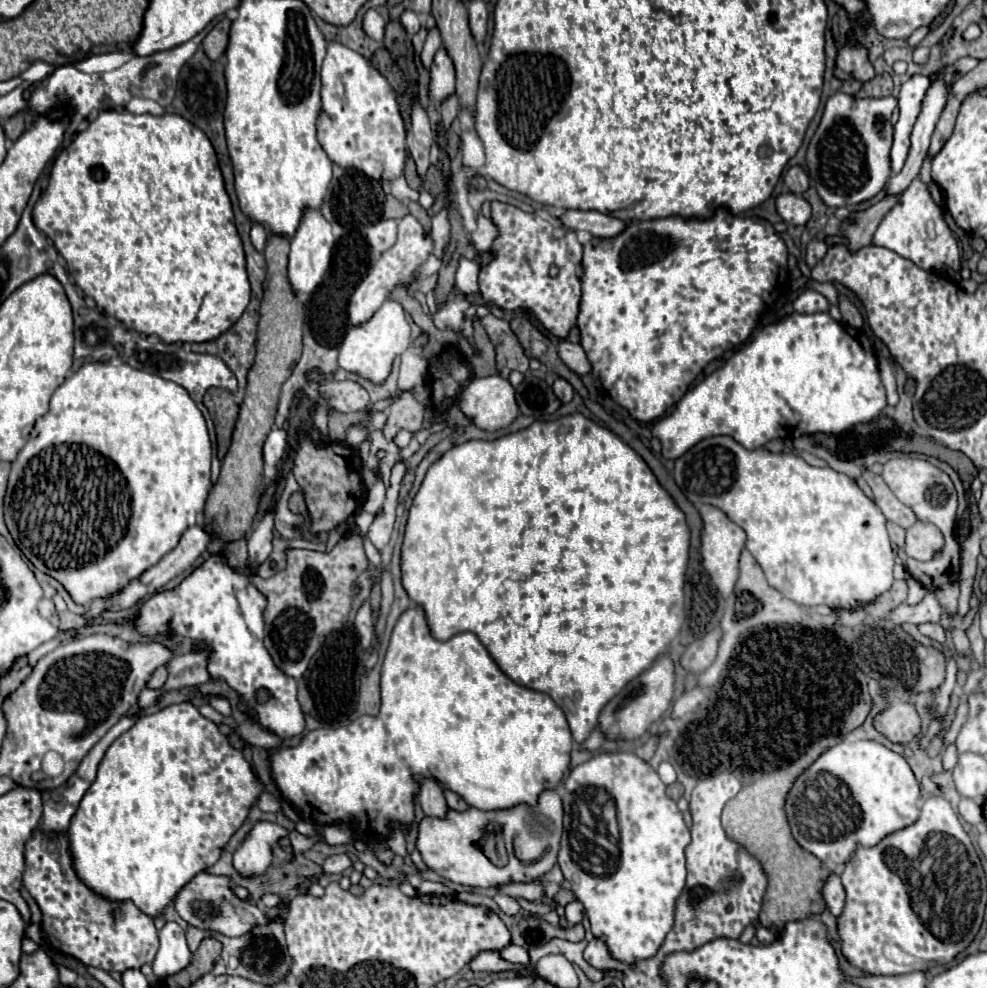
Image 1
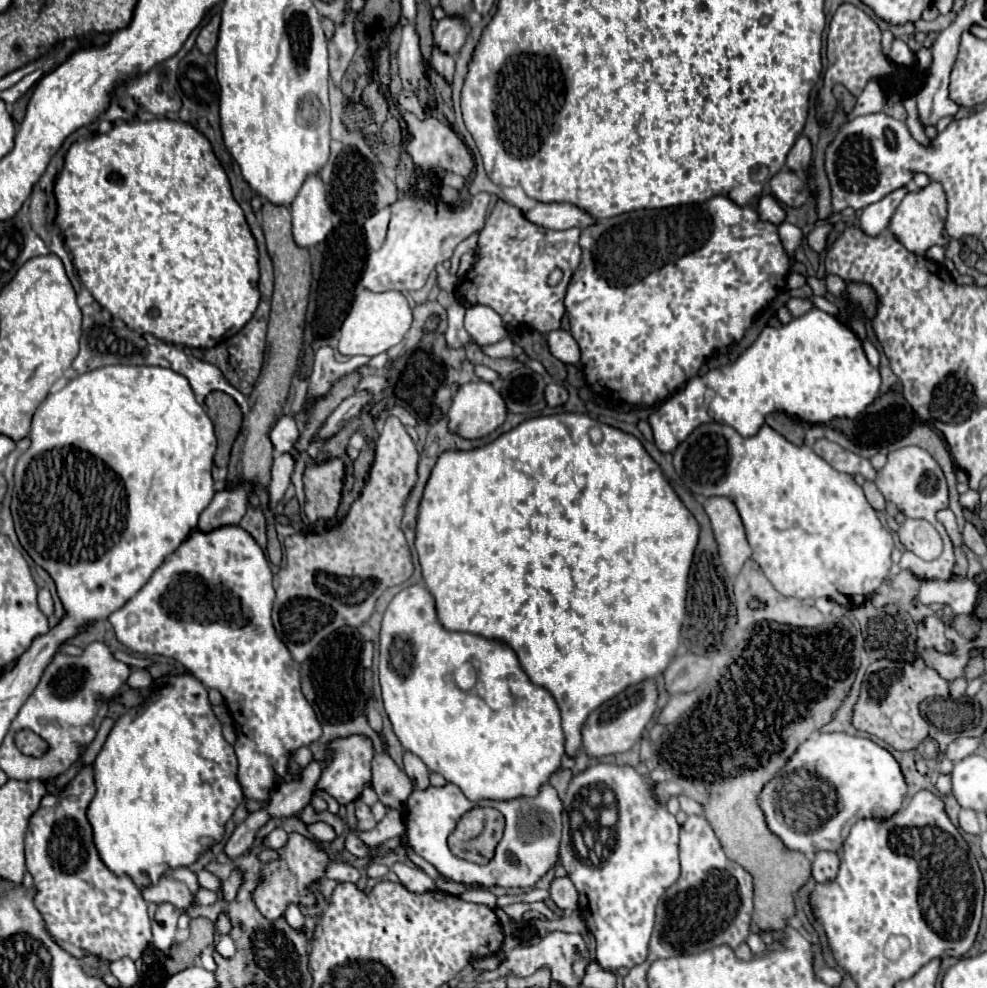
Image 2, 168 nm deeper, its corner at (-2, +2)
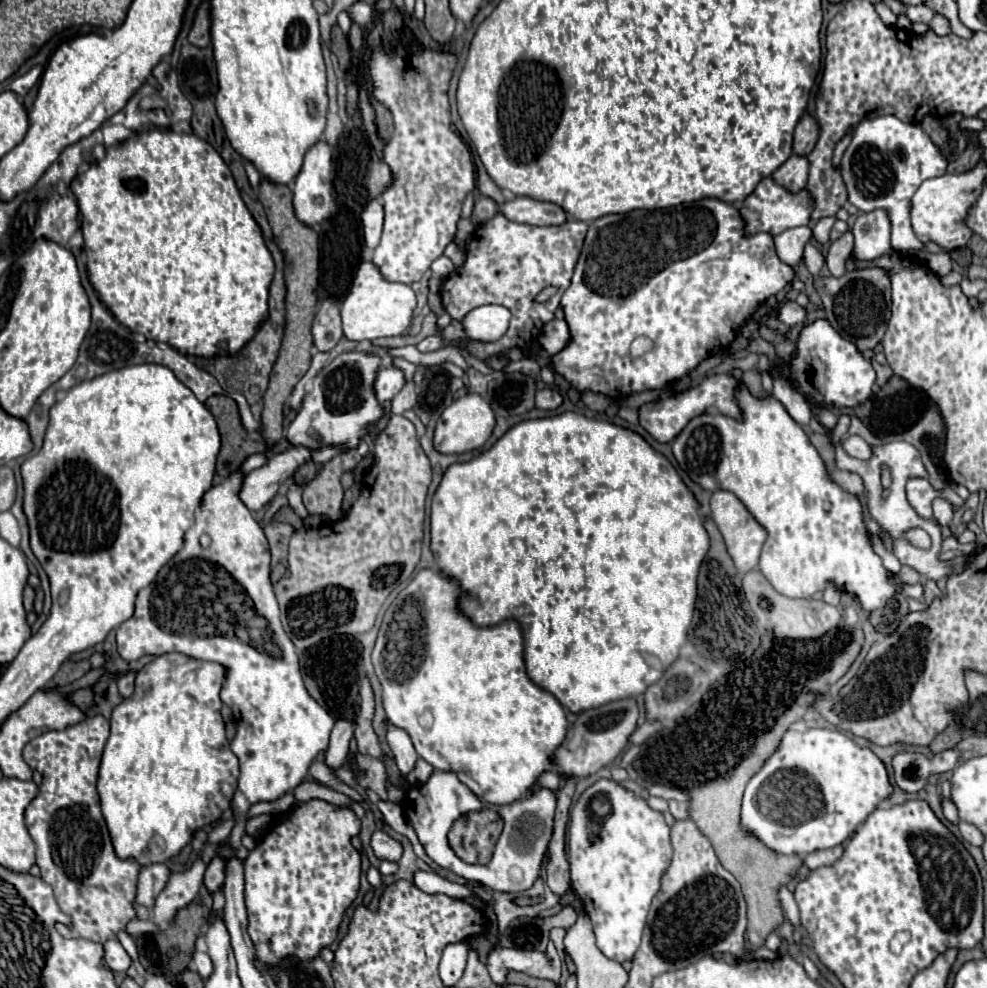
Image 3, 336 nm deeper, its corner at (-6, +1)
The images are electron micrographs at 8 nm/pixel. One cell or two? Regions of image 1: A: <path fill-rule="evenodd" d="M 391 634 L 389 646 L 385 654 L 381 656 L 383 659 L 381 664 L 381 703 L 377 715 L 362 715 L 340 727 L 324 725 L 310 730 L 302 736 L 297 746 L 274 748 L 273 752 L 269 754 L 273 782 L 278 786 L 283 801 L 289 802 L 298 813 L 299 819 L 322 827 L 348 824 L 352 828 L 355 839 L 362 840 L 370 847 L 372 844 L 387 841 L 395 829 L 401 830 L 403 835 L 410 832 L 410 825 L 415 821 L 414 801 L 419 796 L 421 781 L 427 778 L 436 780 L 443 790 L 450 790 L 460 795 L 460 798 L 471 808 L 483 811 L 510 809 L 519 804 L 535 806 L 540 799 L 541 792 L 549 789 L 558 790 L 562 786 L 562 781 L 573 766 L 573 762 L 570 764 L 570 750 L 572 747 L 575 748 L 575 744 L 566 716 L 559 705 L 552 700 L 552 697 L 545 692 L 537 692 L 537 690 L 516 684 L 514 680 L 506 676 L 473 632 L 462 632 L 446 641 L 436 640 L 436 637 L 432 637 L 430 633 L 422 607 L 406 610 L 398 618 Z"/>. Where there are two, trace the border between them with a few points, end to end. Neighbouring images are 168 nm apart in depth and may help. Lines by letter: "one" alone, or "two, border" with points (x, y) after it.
A: one

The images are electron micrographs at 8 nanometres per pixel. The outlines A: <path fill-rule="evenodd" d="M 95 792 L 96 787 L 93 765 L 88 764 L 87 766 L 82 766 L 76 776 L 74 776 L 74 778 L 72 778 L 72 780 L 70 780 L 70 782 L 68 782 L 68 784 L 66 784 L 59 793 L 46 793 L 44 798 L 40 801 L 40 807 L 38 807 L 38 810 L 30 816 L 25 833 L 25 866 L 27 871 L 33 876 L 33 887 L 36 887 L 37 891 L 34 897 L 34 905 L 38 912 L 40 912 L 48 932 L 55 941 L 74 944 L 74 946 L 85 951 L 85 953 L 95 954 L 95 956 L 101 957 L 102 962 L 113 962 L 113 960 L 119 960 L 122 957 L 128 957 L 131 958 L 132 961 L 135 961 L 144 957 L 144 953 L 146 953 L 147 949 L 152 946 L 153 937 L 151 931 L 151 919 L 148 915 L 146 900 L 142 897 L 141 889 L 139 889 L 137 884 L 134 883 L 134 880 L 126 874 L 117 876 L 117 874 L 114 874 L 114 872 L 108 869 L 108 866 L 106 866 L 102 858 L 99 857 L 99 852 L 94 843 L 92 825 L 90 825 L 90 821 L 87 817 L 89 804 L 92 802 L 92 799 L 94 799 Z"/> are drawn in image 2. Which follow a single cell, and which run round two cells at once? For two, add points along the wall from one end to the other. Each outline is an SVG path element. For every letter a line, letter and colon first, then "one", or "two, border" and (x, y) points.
A: one

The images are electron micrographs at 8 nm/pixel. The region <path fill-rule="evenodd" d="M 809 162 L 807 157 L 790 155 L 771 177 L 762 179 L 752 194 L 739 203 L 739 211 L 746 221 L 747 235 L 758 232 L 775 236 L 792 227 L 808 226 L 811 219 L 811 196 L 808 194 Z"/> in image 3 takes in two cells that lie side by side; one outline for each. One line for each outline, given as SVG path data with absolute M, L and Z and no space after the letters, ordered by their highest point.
M790 155L790 158L783 163L774 174L772 179L791 194L797 194L806 188L808 182L809 162L807 157Z
M771 176L762 179L754 192L739 203L739 211L746 221L747 235L763 232L775 236L785 231L785 229L808 226L811 219L811 196L805 188L797 194L791 194L791 191L779 187Z

